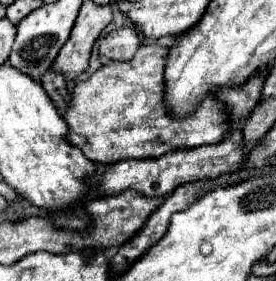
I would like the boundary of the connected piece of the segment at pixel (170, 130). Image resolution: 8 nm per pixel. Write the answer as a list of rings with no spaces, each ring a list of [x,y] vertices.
[[[140,46],[130,62],[110,62],[96,70],[86,82],[78,82],[70,92],[72,102],[64,112],[68,122],[68,140],[78,146],[86,158],[102,164],[114,164],[128,158],[156,158],[178,148],[196,148],[202,144],[218,144],[230,134],[230,114],[214,94],[208,94],[200,102],[196,112],[174,118],[164,104],[164,66],[168,58],[168,48],[162,46]]]

